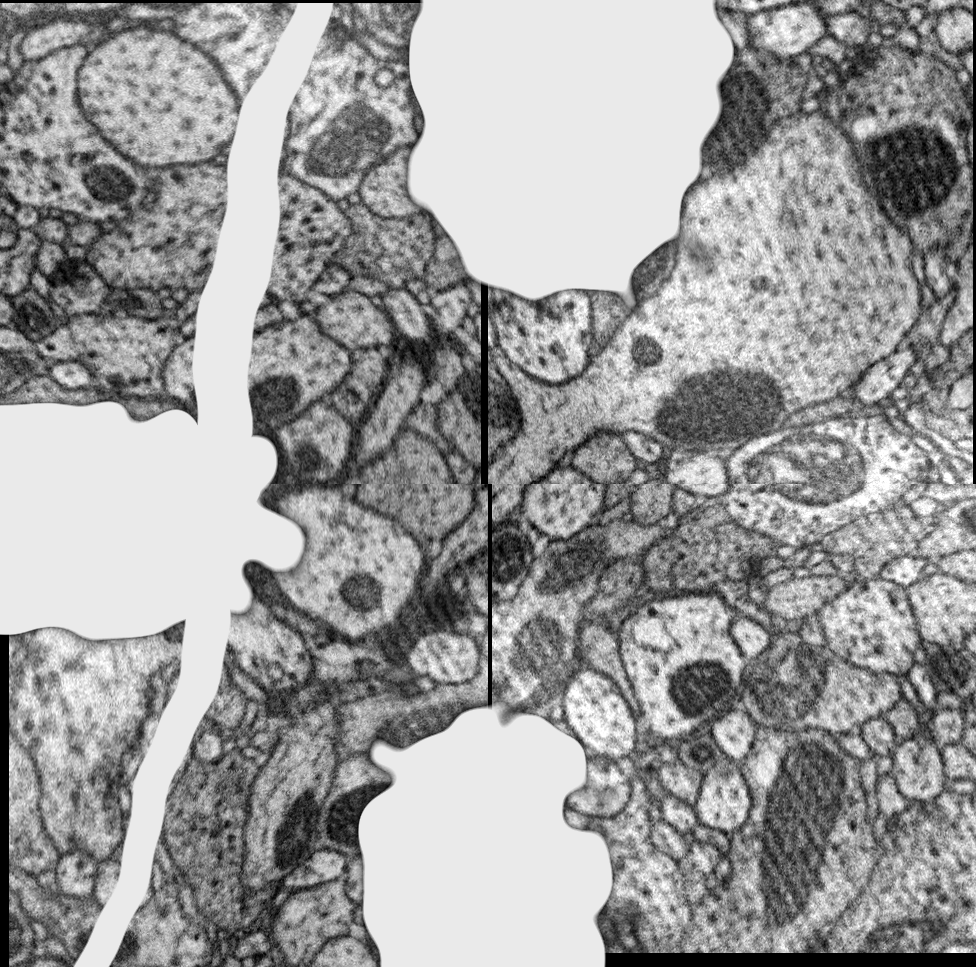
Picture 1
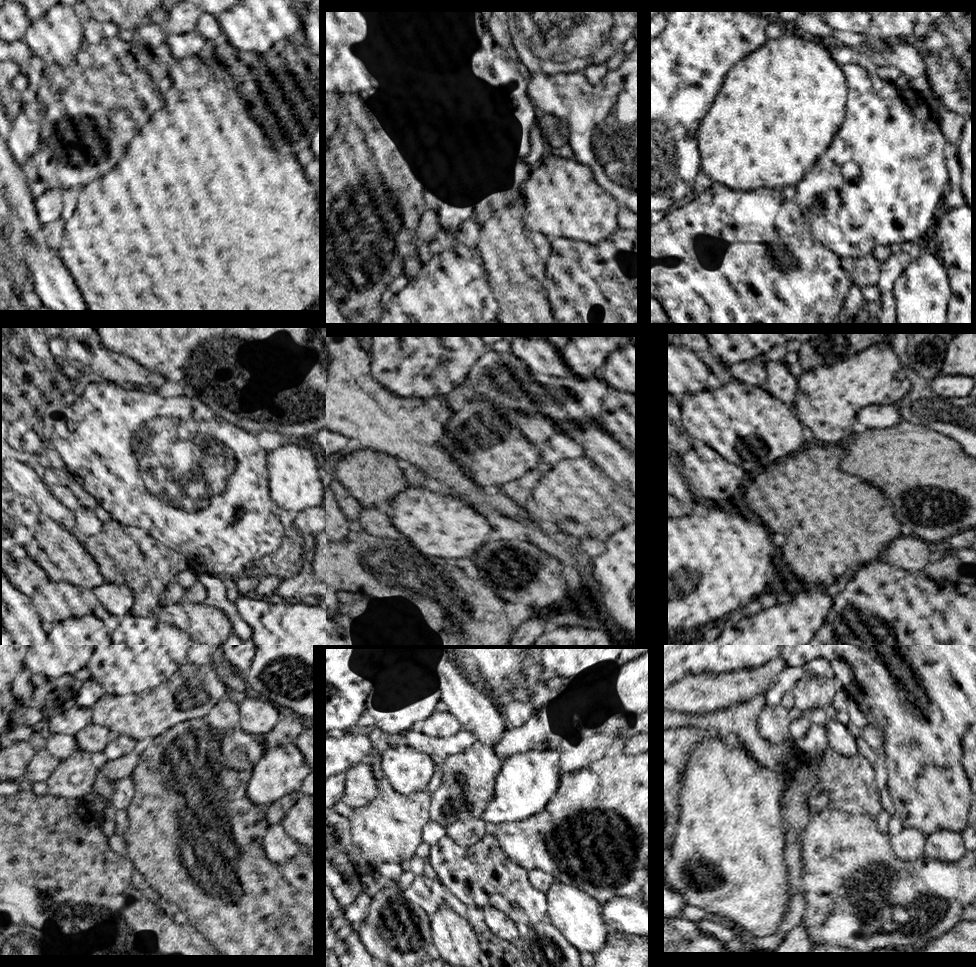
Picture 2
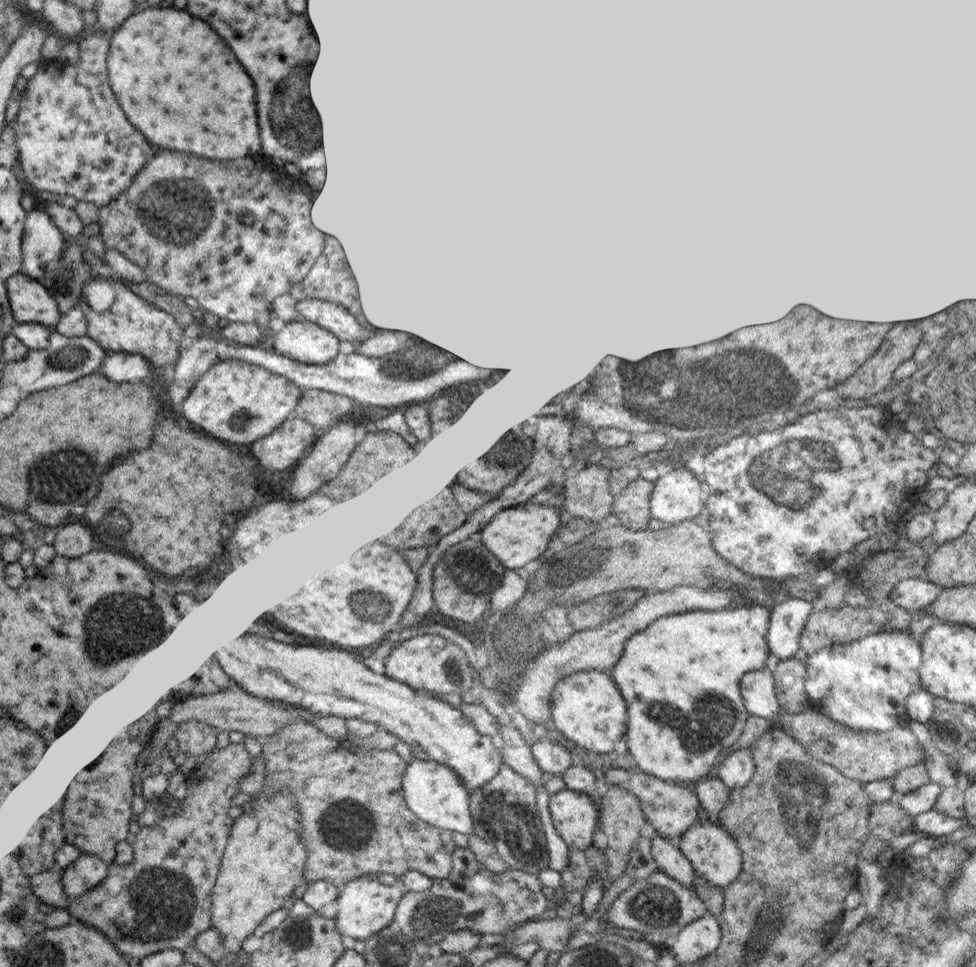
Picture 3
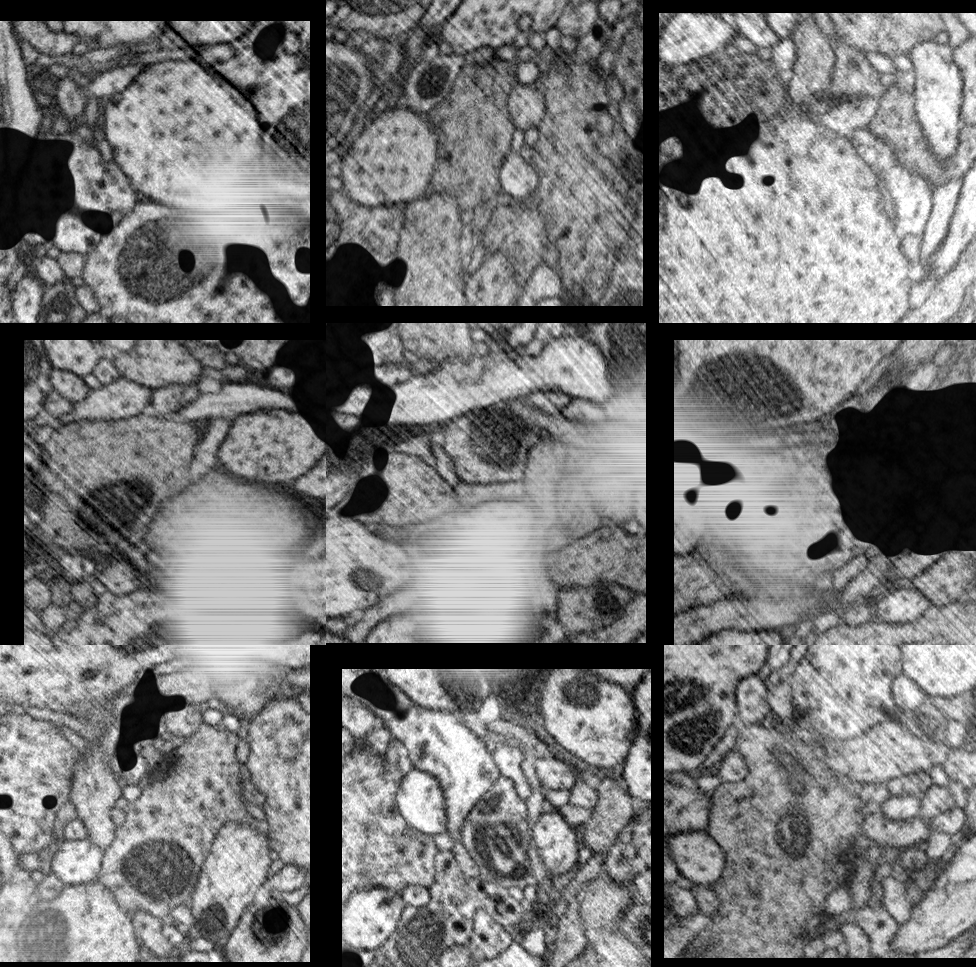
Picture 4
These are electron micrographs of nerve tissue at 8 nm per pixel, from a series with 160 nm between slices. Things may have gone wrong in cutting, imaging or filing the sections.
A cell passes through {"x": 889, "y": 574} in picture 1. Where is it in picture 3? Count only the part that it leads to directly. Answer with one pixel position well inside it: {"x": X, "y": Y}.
{"x": 913, "y": 595}

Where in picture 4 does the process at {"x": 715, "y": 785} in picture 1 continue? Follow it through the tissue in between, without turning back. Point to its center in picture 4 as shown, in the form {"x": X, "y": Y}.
{"x": 696, "y": 857}

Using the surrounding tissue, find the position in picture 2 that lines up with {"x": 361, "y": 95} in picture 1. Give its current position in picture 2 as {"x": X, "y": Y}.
{"x": 622, "y": 105}

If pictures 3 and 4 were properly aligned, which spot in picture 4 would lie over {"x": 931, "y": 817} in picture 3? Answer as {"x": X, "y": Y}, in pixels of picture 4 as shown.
{"x": 928, "y": 811}

